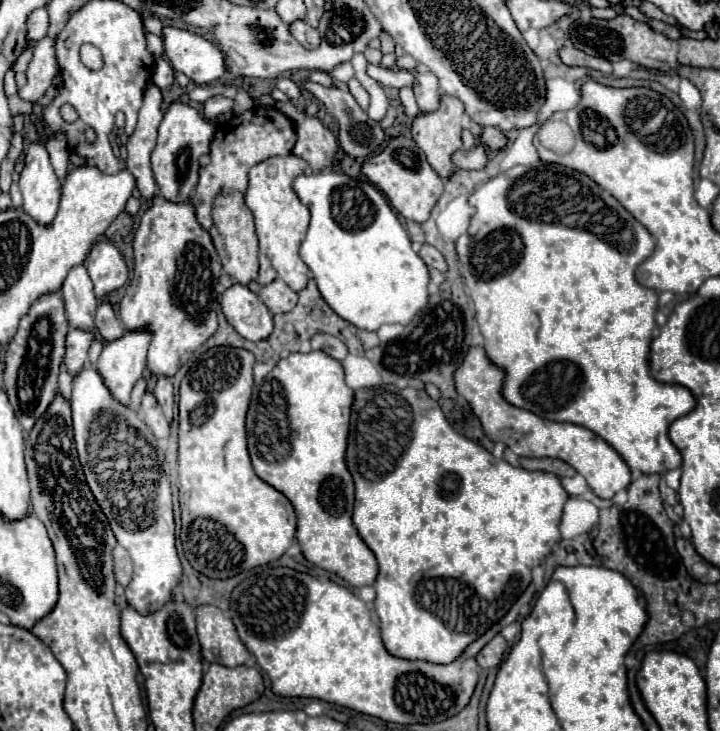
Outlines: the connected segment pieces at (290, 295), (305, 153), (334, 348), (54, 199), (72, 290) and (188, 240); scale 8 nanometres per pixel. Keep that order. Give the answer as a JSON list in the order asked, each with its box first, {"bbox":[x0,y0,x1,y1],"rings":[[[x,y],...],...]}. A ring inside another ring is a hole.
[{"bbox":[258,278,298,314],"rings":[[[276,278],[274,282],[262,286],[258,296],[268,306],[268,310],[272,314],[290,312],[296,306],[296,302],[298,302],[298,294],[288,284],[284,284],[280,278]]]},{"bbox":[276,102,338,172],"rings":[[[276,102],[276,108],[296,122],[298,142],[292,152],[304,158],[314,172],[330,166],[338,150],[338,140],[332,130],[328,130],[318,118],[304,116],[292,102]]]},{"bbox":[312,334,348,360],"rings":[[[316,334],[312,338],[312,350],[322,350],[326,352],[328,356],[332,356],[334,360],[344,360],[346,354],[348,354],[348,348],[342,340],[338,340],[336,336],[330,336],[330,334]]]},{"bbox":[20,142,60,224],"rings":[[[32,142],[26,150],[20,190],[24,196],[24,212],[40,224],[50,224],[58,212],[60,180],[54,174],[48,150],[42,142]]]},{"bbox":[62,266,98,328],"rings":[[[74,266],[64,284],[62,284],[64,304],[66,304],[66,316],[72,328],[94,328],[94,312],[98,306],[98,298],[94,294],[94,284],[86,272],[86,266]]]},{"bbox":[120,192,222,376],"rings":[[[158,192],[152,196],[152,206],[142,214],[140,226],[134,234],[134,278],[126,288],[120,302],[120,318],[126,330],[136,330],[148,326],[154,334],[148,350],[148,368],[154,376],[174,376],[178,368],[198,350],[218,328],[216,312],[220,308],[218,294],[214,290],[222,266],[214,250],[210,234],[198,224],[196,208],[192,202],[170,202]]]}]

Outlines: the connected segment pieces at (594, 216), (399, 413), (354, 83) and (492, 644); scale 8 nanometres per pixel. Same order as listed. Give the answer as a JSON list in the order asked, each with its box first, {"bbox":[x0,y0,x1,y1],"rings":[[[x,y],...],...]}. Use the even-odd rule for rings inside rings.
[{"bbox":[456,162,696,474],"rings":[[[536,162],[530,166],[514,166],[506,172],[500,172],[498,176],[490,178],[486,184],[476,188],[470,194],[468,204],[474,208],[474,216],[470,220],[466,236],[462,234],[458,238],[456,250],[458,250],[460,266],[464,270],[466,288],[470,292],[470,298],[476,308],[476,322],[478,322],[480,332],[484,336],[484,350],[486,350],[490,362],[504,370],[502,396],[512,406],[518,406],[522,410],[530,410],[544,420],[572,422],[572,424],[578,424],[578,426],[592,430],[602,440],[606,440],[624,458],[624,462],[632,470],[640,470],[642,474],[660,474],[666,470],[680,468],[682,456],[668,438],[668,426],[676,418],[688,414],[694,408],[696,400],[692,398],[692,392],[688,388],[682,388],[678,384],[660,384],[654,378],[650,378],[650,372],[648,372],[648,354],[650,354],[652,330],[656,326],[654,314],[658,308],[658,292],[640,286],[634,278],[634,270],[640,262],[644,262],[654,252],[652,234],[610,192],[600,188],[586,174],[564,168],[560,164]]]},{"bbox":[346,384,568,664],"rings":[[[380,384],[378,388],[360,388],[354,392],[352,416],[350,416],[350,434],[346,448],[346,466],[354,478],[356,486],[356,504],[354,504],[354,526],[366,546],[374,552],[378,560],[378,578],[374,582],[376,600],[374,610],[380,618],[380,632],[386,650],[392,656],[406,660],[426,660],[434,664],[450,664],[456,660],[464,648],[482,636],[492,624],[496,624],[516,602],[516,598],[526,590],[532,580],[532,568],[538,566],[558,544],[560,540],[560,516],[564,502],[568,500],[566,490],[562,488],[558,476],[550,472],[530,472],[524,468],[514,468],[506,460],[496,460],[488,450],[474,444],[472,440],[458,434],[448,420],[444,418],[436,400],[432,400],[424,390],[416,388],[398,388],[394,384]]]},{"bbox":[348,78,368,110],"rings":[[[352,78],[352,80],[348,82],[348,88],[350,88],[352,96],[358,100],[358,104],[366,110],[366,108],[368,108],[368,92],[358,84],[358,80],[356,80],[356,78]]]},{"bbox":[476,634,506,670],"rings":[[[496,634],[496,636],[480,650],[480,654],[476,656],[476,660],[478,660],[478,664],[480,664],[484,670],[490,670],[490,668],[494,668],[494,666],[500,664],[504,650],[506,650],[506,640],[504,640],[502,634]]]}]

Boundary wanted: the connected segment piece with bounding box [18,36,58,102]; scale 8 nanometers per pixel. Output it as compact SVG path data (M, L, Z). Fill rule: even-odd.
M46 36L38 40L34 48L34 56L26 70L28 82L24 88L18 90L20 98L36 102L52 86L52 80L56 74L58 74L58 62L54 56L54 40Z

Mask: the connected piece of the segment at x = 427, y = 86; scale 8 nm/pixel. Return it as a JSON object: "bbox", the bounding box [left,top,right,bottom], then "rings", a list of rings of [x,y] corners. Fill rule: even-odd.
{"bbox":[412,70,440,112],"rings":[[[416,70],[414,72],[414,86],[412,88],[414,88],[416,102],[418,102],[422,112],[432,112],[434,108],[438,108],[438,100],[440,100],[438,78],[432,72]]]}

